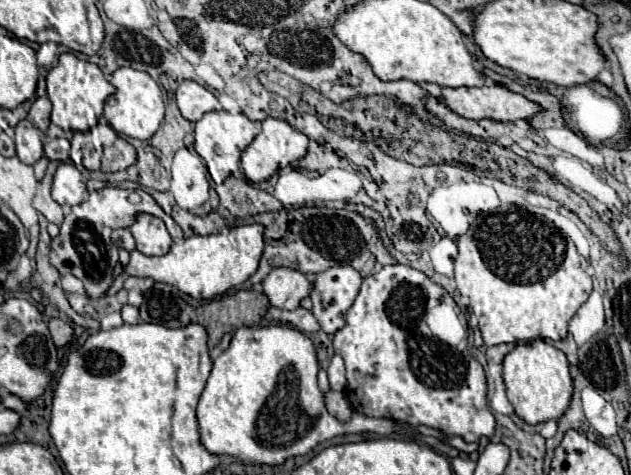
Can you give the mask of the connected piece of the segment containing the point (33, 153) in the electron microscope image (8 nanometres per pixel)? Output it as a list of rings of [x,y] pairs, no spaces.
[[[26,119],[16,125],[16,155],[26,165],[34,165],[44,155],[40,131]]]

